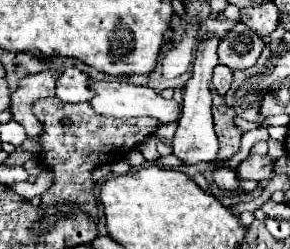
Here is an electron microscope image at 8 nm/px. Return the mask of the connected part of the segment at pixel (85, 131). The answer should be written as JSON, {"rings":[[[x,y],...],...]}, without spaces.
{"rings":[[[58,98],[36,100],[32,110],[36,118],[44,124],[40,162],[54,172],[52,188],[42,194],[42,206],[56,206],[60,210],[62,204],[66,202],[78,204],[78,208],[90,212],[94,220],[98,216],[98,204],[94,198],[94,182],[90,176],[92,170],[100,164],[110,164],[114,160],[120,160],[128,150],[136,148],[160,124],[150,117],[118,119],[92,114],[88,120],[64,126],[62,130],[62,102]]]}

